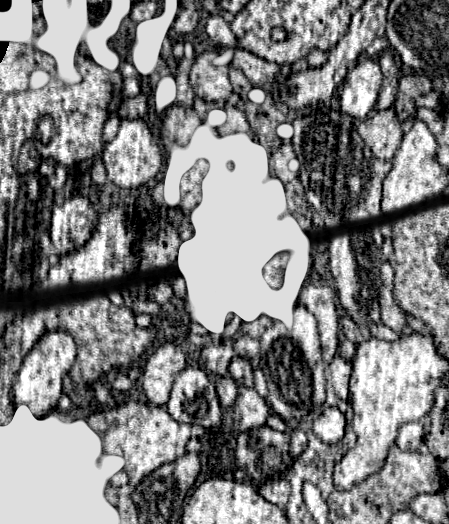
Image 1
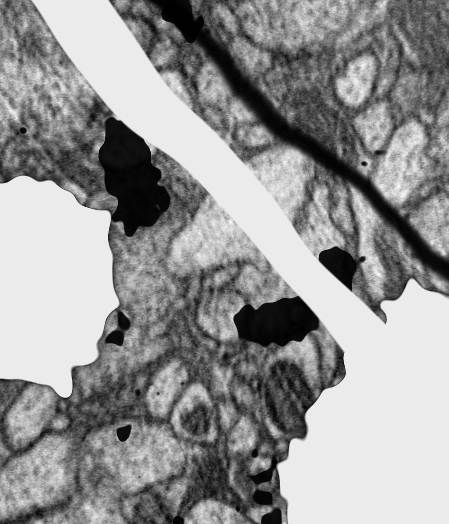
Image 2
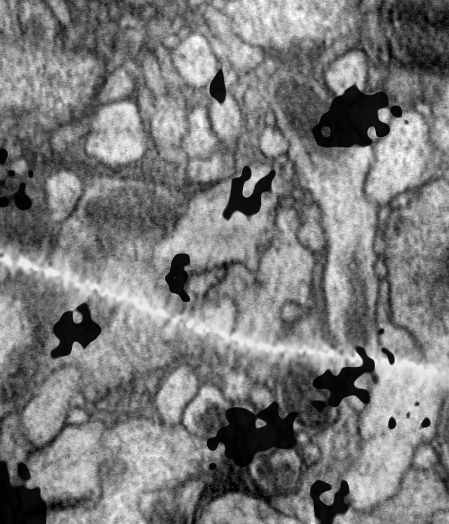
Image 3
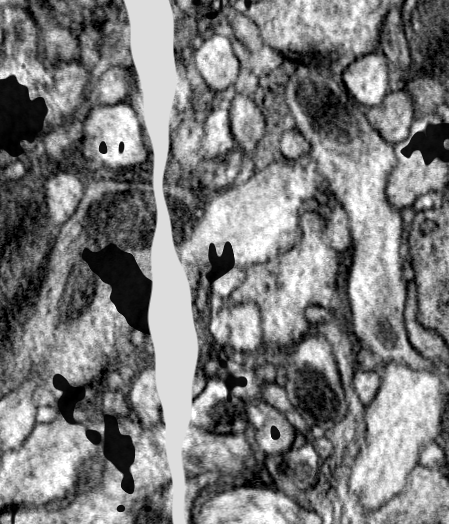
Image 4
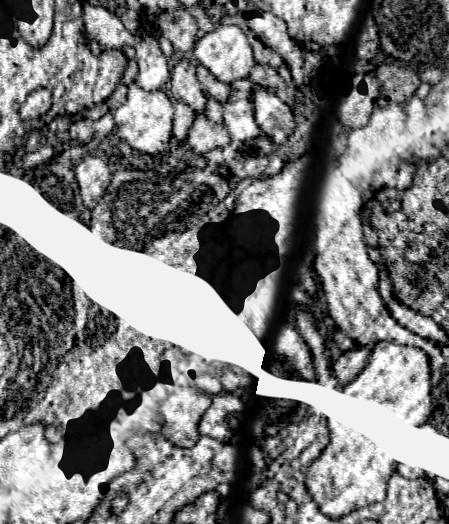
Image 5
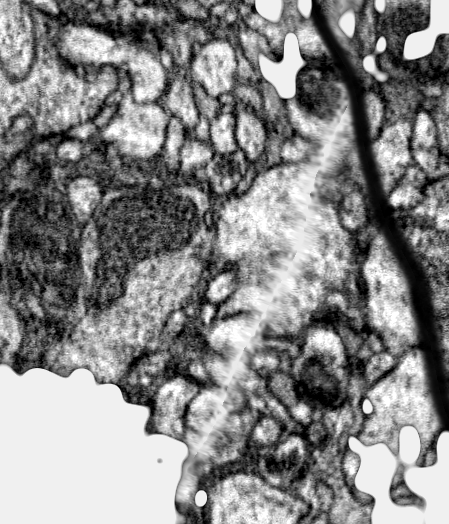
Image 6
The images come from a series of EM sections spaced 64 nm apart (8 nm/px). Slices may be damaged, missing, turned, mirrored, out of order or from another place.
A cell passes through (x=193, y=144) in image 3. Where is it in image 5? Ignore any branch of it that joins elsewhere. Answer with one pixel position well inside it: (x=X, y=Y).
(x=240, y=114)

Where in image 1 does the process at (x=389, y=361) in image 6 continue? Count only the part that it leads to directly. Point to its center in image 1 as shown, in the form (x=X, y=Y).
(x=342, y=369)

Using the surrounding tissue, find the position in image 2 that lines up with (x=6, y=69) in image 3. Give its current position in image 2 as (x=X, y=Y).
(x=4, y=83)

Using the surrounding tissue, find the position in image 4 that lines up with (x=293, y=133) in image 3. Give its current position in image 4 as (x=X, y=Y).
(x=313, y=135)

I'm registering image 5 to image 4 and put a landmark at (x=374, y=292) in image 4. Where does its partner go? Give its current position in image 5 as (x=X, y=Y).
(x=344, y=269)

